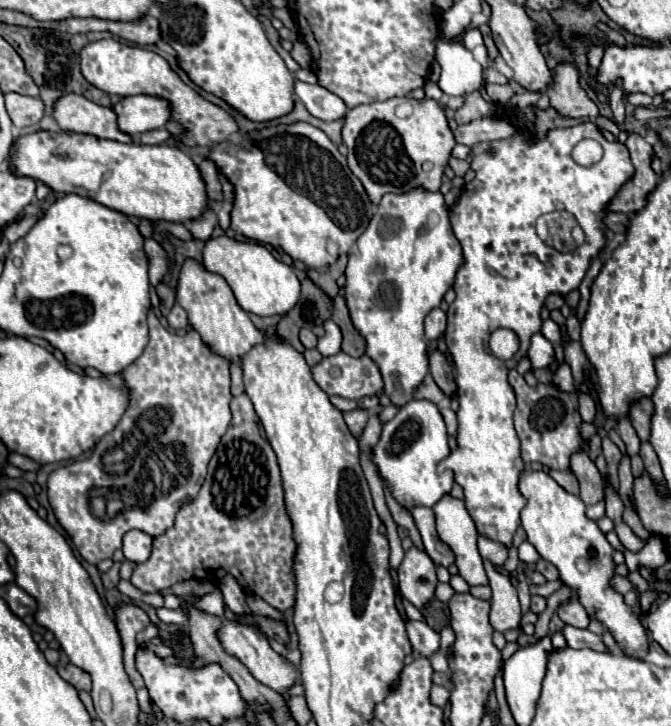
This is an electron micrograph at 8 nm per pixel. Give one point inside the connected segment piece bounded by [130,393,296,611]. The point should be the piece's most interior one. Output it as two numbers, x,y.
237,524

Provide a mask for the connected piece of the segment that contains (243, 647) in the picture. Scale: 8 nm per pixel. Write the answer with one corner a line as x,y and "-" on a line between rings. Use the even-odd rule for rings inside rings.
224,621
224,623
222,623
222,629
218,631
218,637
220,637
224,649
226,649
230,655
238,657
238,659
248,667
248,671
250,671
260,683
268,685
270,689
274,689
274,691
280,693
282,697
288,697
288,689
290,689
292,685
296,685
296,681
298,681
298,671
296,671
296,667
294,667
290,661
286,661
282,655
278,655
278,653
274,653
274,651
270,649
266,635
262,635
256,627
240,625
240,623
236,623
236,621

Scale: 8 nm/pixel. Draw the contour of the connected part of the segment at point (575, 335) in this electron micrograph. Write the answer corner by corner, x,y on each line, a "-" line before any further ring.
570,313
570,317
566,319
566,329
572,341
580,341
580,321
576,317
576,313

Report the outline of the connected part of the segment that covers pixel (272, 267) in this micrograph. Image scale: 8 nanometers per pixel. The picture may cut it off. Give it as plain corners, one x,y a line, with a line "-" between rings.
226,235
218,239
208,239
204,247
204,267
210,273
222,275
230,285
238,305
246,313
254,313
260,317
268,315
286,315
300,297
300,281
294,271
274,259
274,255
258,243
248,241
234,241

